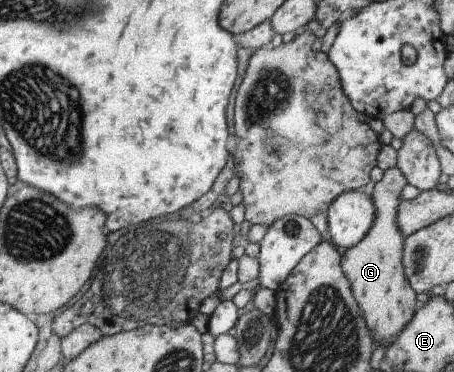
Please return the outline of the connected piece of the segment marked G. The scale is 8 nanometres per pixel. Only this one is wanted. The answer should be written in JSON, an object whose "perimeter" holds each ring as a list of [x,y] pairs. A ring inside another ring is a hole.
{"perimeter":[[[400,167],[390,168],[376,182],[372,198],[376,202],[376,222],[368,236],[360,244],[346,249],[343,254],[344,272],[350,280],[352,292],[359,302],[362,316],[372,332],[377,344],[382,344],[387,351],[392,342],[402,334],[402,330],[416,316],[416,290],[406,278],[404,270],[404,242],[407,236],[398,226],[398,208],[402,204],[402,192],[409,184],[407,175]],[[395,337],[395,339],[394,339]]]}

